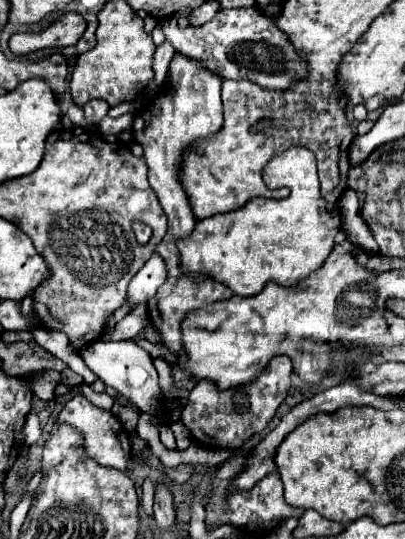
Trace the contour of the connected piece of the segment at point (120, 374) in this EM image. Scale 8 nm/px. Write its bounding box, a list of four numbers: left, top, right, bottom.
[78,341,162,415]

